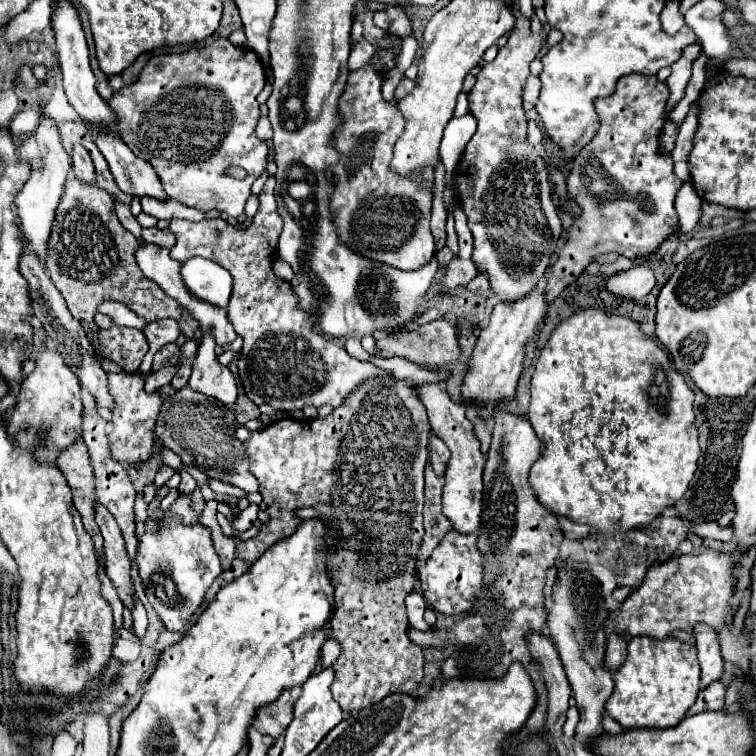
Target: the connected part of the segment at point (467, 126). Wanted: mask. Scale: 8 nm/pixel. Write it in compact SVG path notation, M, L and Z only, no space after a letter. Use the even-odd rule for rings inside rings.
M466 114L462 118L452 118L446 126L442 146L440 146L440 156L446 172L452 172L458 164L458 160L464 154L466 142L474 136L476 132L476 118L472 114Z

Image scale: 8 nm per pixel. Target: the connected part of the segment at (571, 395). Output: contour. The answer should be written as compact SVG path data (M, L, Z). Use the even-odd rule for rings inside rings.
M586 308L586 310L576 310L570 318L562 320L546 344L540 350L540 356L536 360L536 370L532 374L530 382L530 410L528 410L528 420L542 442L542 454L538 458L538 464L532 464L530 470L530 484L540 500L542 506L546 506L554 514L562 514L570 518L572 522L578 524L588 524L596 530L604 532L628 532L634 528L642 528L650 524L654 518L660 516L660 510L666 506L676 504L684 492L690 486L690 480L694 478L694 472L698 468L698 456L700 456L700 446L698 446L698 430L694 426L694 392L688 388L684 376L676 370L674 362L668 358L668 354L658 346L650 336L646 336L640 326L624 316L608 316L600 308Z

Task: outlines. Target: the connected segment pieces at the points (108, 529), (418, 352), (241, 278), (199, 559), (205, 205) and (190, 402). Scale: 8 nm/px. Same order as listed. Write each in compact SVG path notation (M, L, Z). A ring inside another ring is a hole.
M94 502L96 510L96 522L100 526L100 532L104 536L104 568L108 578L112 580L114 588L118 590L120 600L132 608L132 594L134 594L134 584L130 578L130 560L124 548L124 538L120 534L120 528L112 514L100 504Z
M434 320L434 322L428 322L428 324L412 328L412 330L402 330L402 332L392 334L392 336L382 336L376 340L376 354L382 358L404 356L404 358L408 358L420 366L432 364L438 368L448 368L450 380L446 380L446 390L448 390L452 400L462 402L460 384L462 384L464 374L466 374L466 364L460 362L460 346L456 340L456 328L448 320Z
M268 176L260 192L258 214L246 230L234 228L222 218L208 218L202 222L170 220L170 230L176 236L170 256L178 262L202 256L232 274L234 284L226 312L236 334L244 340L238 358L238 372L242 386L254 404L270 404L280 412L302 410L306 404L316 408L330 404L336 408L358 384L368 378L386 376L386 372L372 362L352 358L340 344L314 332L312 314L304 314L304 310L296 306L296 294L292 294L290 282L272 274L272 256L276 256L278 236L282 234L274 184L274 176Z
M160 502L148 504L144 532L138 538L136 564L146 596L170 632L184 628L188 618L202 604L206 588L222 572L220 558L212 544L210 528L202 524L184 526L184 522L176 522L170 510L160 508Z
M218 38L214 42L210 42L208 46L204 48L192 48L188 52L182 52L182 54L162 54L162 56L152 56L148 60L148 64L142 68L142 74L138 78L138 82L130 84L130 86L124 86L120 88L118 92L114 92L114 96L108 100L108 106L112 106L112 112L116 114L116 118L120 120L120 128L118 128L118 134L122 136L124 144L134 152L138 154L140 158L144 158L158 174L160 182L162 182L162 190L170 196L170 198L176 198L178 202L186 204L186 206L192 206L192 208L198 208L202 212L208 212L212 208L220 210L220 212L226 212L228 216L240 216L244 212L244 204L250 196L250 186L254 184L254 180L266 170L266 154L268 154L268 144L264 140L260 140L254 132L256 128L256 122L260 118L260 108L258 108L258 102L256 102L256 96L262 92L266 84L266 74L264 74L264 66L260 62L260 58L256 54L252 54L252 50L244 48L244 46L234 46L228 38ZM228 168L242 168L246 172L244 178L232 178L228 174Z
M186 386L164 400L156 422L156 436L164 442L166 448L178 454L186 466L194 466L206 476L238 486L244 492L258 492L258 480L248 470L250 458L246 456L242 442L236 440L234 428L236 422L232 410L228 410L216 398L204 396Z

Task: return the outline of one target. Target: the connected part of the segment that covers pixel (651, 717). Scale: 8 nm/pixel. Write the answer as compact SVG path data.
M636 636L628 642L628 656L614 674L614 692L606 702L606 712L626 730L630 728L670 728L676 726L692 706L700 692L700 666L696 646L680 642L678 638L648 638Z

